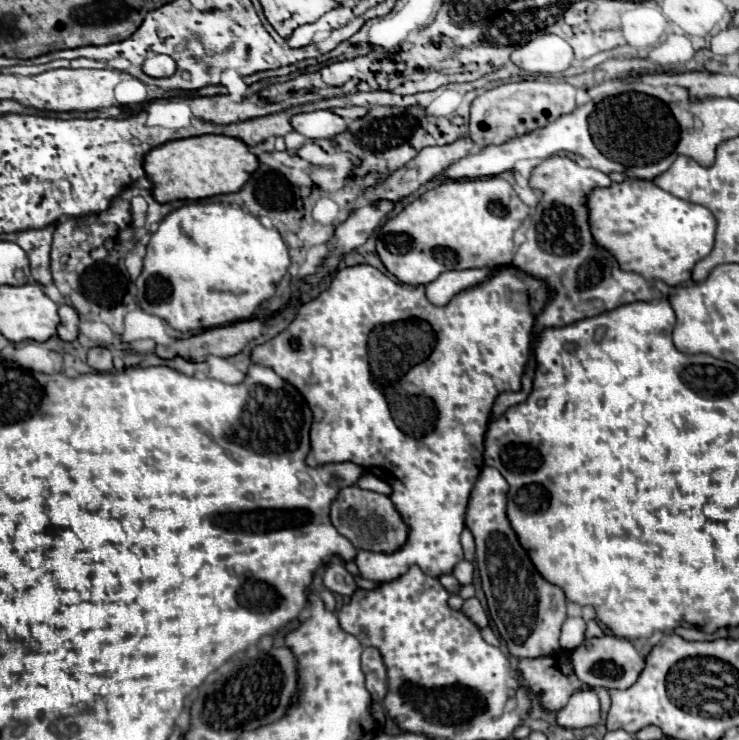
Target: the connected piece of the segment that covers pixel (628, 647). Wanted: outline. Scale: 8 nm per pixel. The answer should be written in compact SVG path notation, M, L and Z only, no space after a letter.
M602 636L584 640L576 650L572 650L572 664L576 668L576 676L592 688L630 688L644 670L644 656L626 638Z

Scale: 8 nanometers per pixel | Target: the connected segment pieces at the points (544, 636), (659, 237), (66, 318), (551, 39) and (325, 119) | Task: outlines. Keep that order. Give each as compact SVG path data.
M484 466L469 498L465 525L474 534L475 556L490 616L510 654L516 658L548 656L548 652L560 650L558 636L566 620L566 598L558 586L538 574L526 550L518 544L506 518L506 492L508 484L502 474L496 468Z
M624 180L622 184L596 188L588 196L588 208L596 244L608 248L620 268L652 282L662 280L668 286L688 282L694 264L708 256L714 246L716 220L712 212L664 192L650 180Z
M62 304L58 308L58 314L60 314L60 326L58 326L58 336L66 342L72 342L76 340L78 336L78 314L72 306L66 306Z
M544 34L516 48L510 58L518 68L530 74L556 76L556 74L562 74L566 68L570 68L574 52L570 44L560 36Z
M316 110L316 112L308 112L308 114L296 114L290 120L292 128L296 132L300 132L302 136L310 138L310 140L318 140L318 138L334 138L336 134L346 130L346 122L332 114L330 110Z

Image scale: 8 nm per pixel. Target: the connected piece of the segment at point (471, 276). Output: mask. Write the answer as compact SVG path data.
M454 270L440 274L434 282L426 286L426 296L432 304L444 306L456 292L464 288L472 288L480 284L480 280L486 280L492 270Z

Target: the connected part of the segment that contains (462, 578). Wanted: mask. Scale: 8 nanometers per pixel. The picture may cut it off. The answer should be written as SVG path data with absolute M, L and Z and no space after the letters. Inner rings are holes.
M462 560L462 562L458 562L458 564L454 566L452 574L456 576L456 580L458 580L460 584L470 584L470 582L472 582L472 564L470 564L468 560Z

